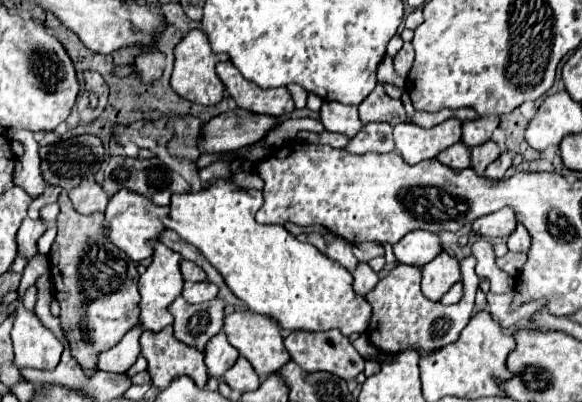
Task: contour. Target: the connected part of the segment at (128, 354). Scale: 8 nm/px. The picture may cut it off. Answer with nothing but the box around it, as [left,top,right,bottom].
[99,327,140,375]

